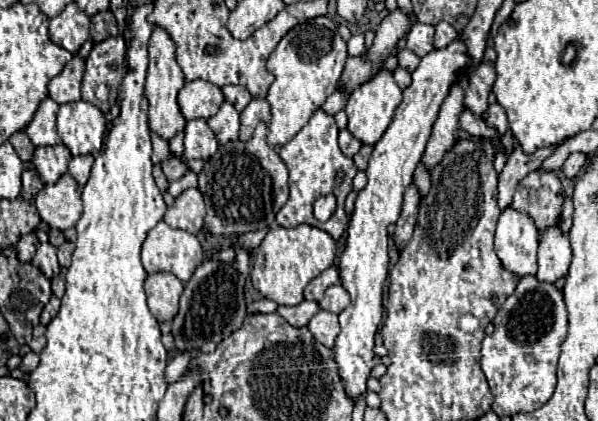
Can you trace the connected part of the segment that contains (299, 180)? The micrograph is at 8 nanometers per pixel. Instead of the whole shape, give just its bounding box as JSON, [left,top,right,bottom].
[277,109,357,241]

